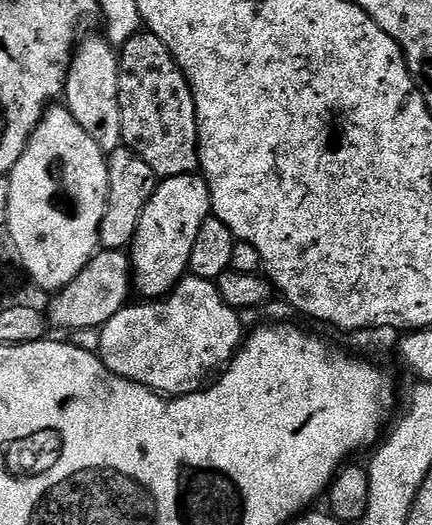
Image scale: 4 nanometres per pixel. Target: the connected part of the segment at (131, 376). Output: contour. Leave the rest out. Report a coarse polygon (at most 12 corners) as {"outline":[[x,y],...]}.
{"outline":[[185,276],[100,327],[111,374],[195,394],[246,334],[215,281]]}

